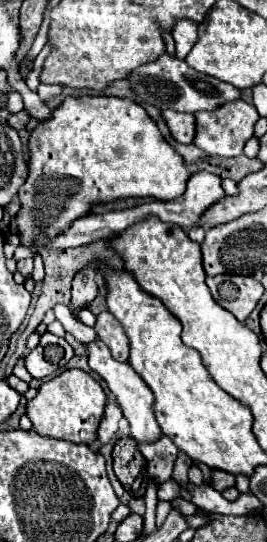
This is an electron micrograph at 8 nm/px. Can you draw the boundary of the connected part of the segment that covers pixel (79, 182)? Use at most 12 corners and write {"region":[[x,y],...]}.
{"region":[[69,96],[29,138],[21,244],[191,172],[133,100]]}

